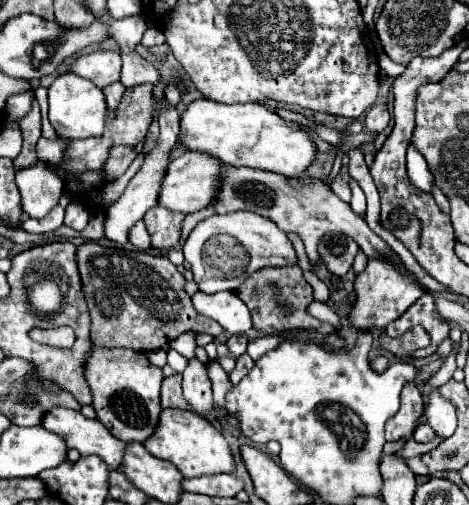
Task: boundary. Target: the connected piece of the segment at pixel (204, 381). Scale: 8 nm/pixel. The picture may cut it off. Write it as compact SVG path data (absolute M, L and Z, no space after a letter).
M190 359L188 367L184 369L184 381L182 381L182 391L184 399L192 407L192 411L200 417L208 417L214 411L212 405L212 385L208 377L208 369L204 363L198 359Z

